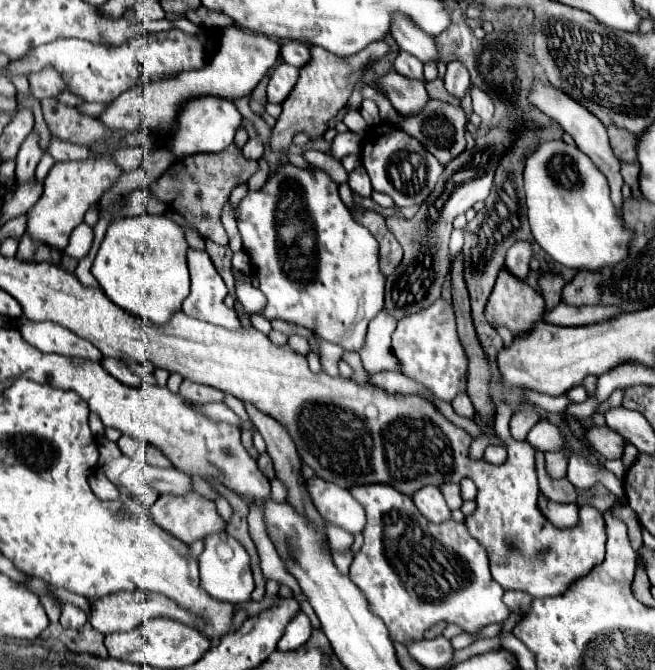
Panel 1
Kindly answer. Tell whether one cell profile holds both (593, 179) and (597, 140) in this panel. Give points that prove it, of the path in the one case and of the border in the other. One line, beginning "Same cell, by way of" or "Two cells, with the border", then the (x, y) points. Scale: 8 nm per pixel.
Two cells, with the border (574, 144), (605, 175), (610, 188), (611, 200), (614, 202), (616, 211), (621, 215)

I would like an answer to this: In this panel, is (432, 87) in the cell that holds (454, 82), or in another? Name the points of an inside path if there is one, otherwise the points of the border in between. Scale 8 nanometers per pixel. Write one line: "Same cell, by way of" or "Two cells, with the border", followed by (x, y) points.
Two cells, with the border (444, 80), (445, 88), (448, 90), (448, 93), (454, 94), (457, 98), (460, 99)

